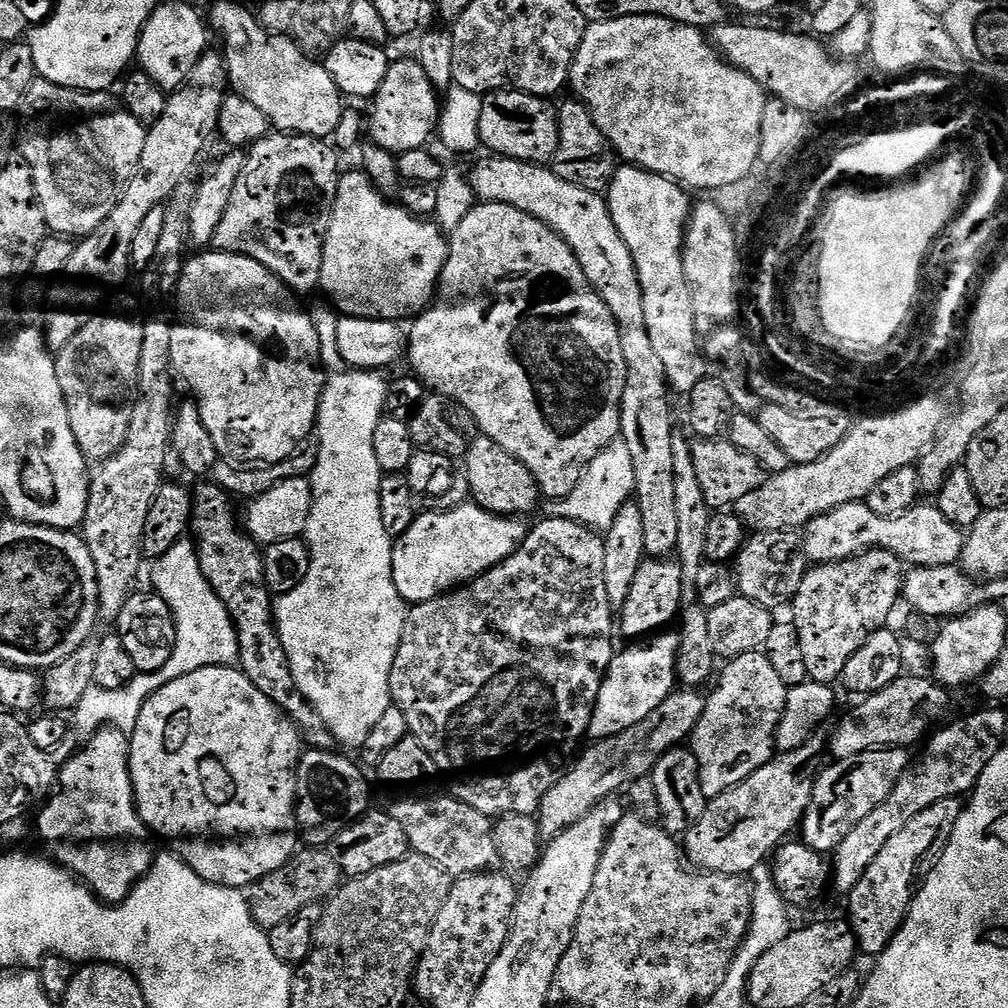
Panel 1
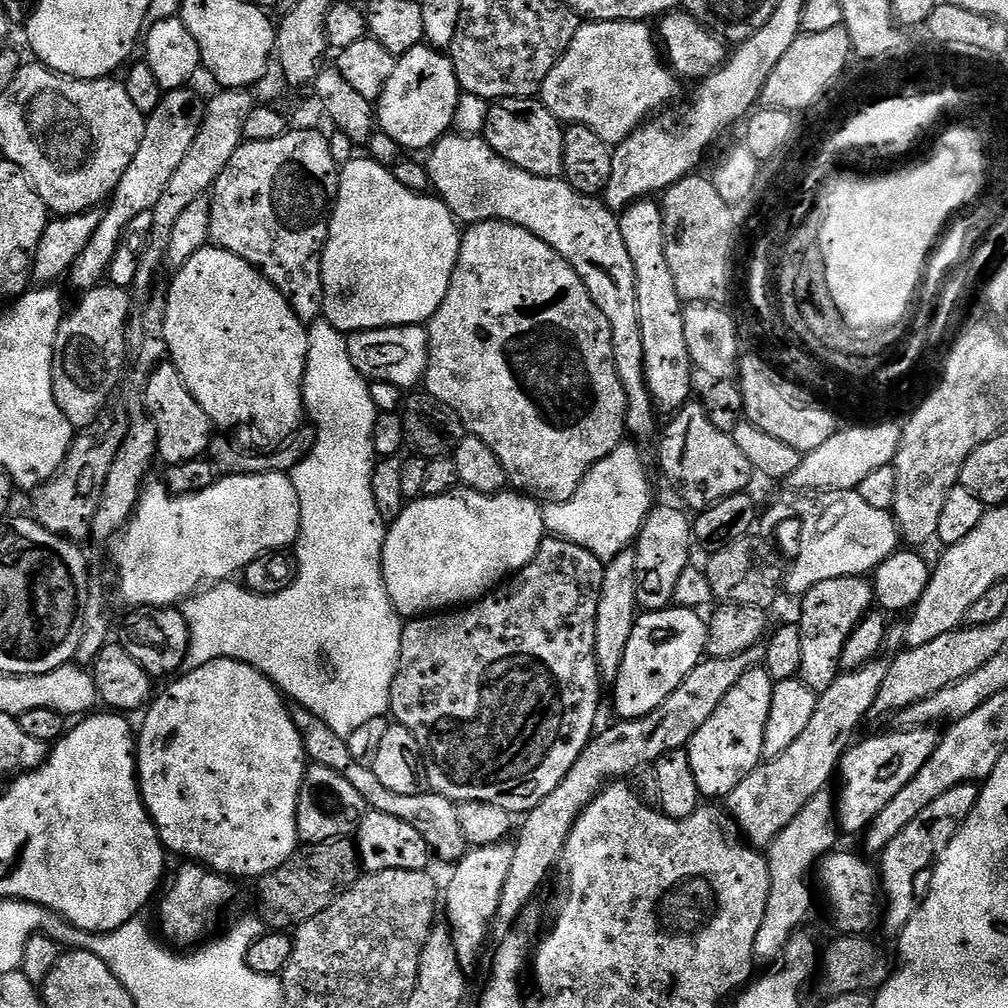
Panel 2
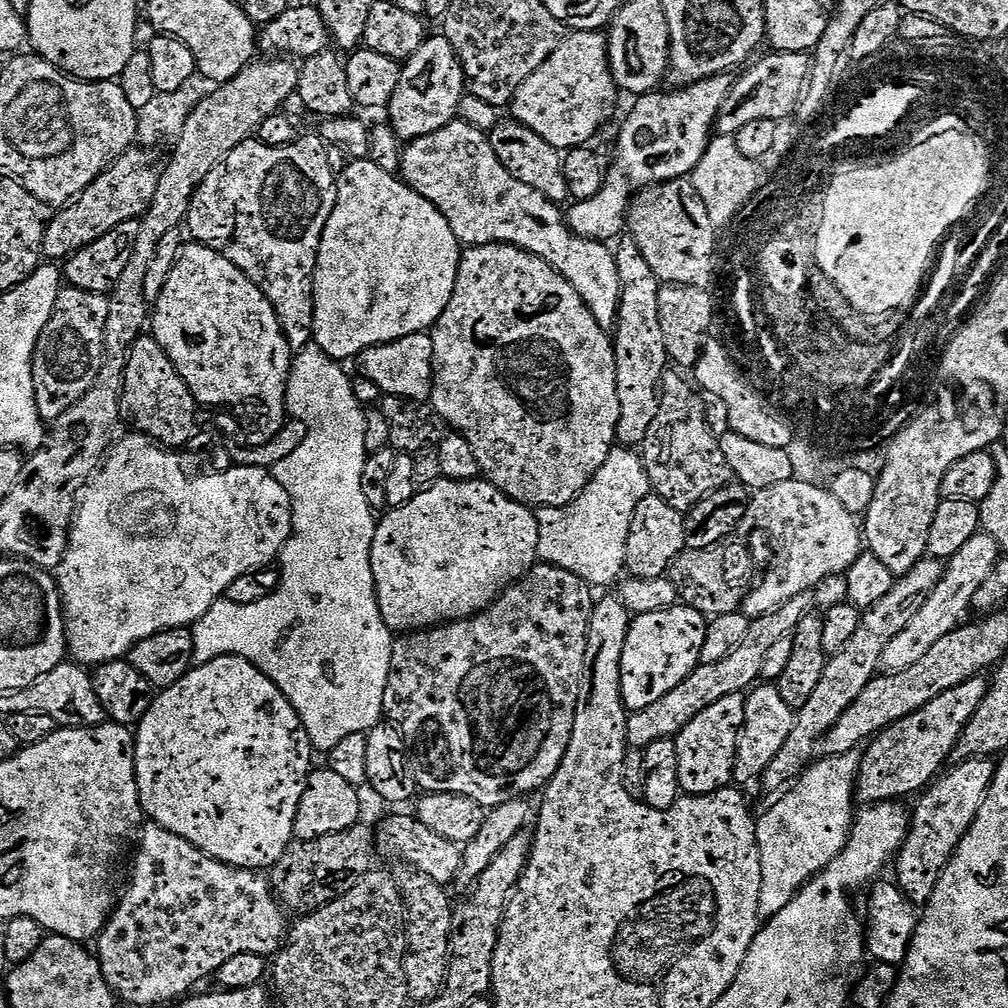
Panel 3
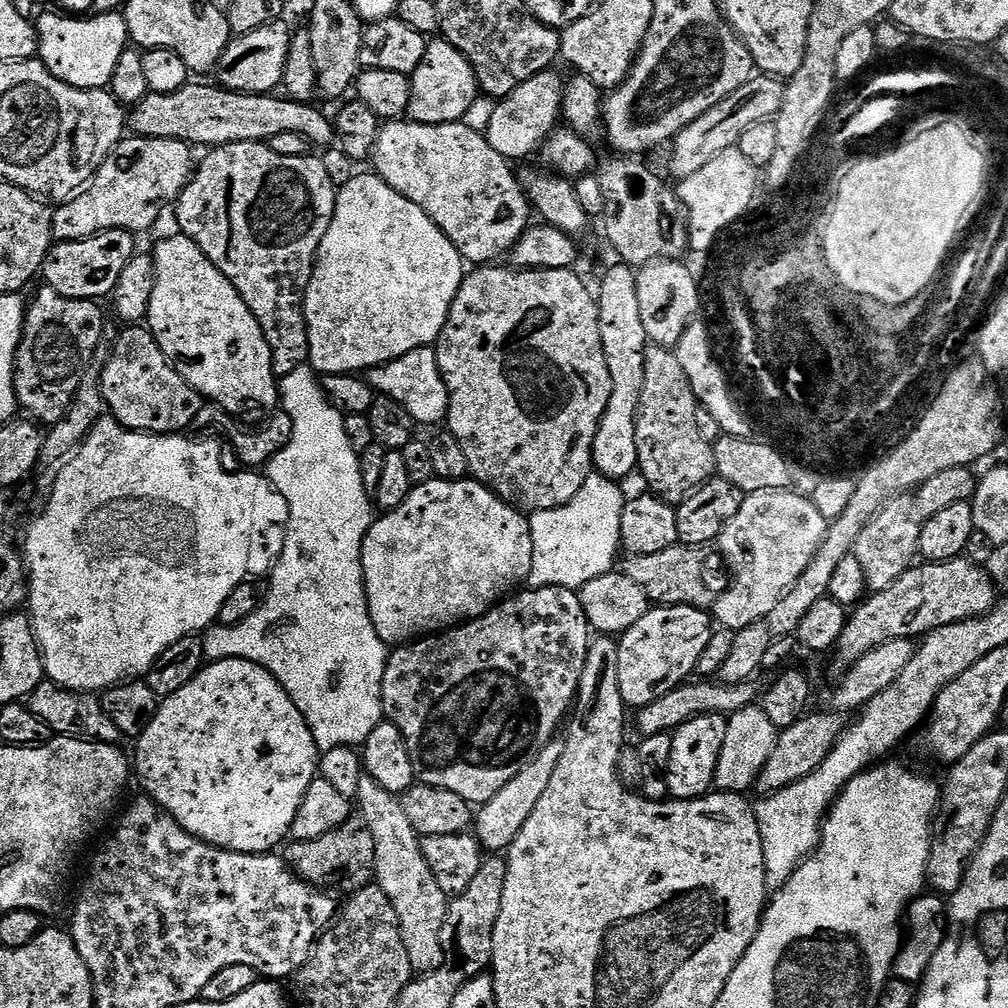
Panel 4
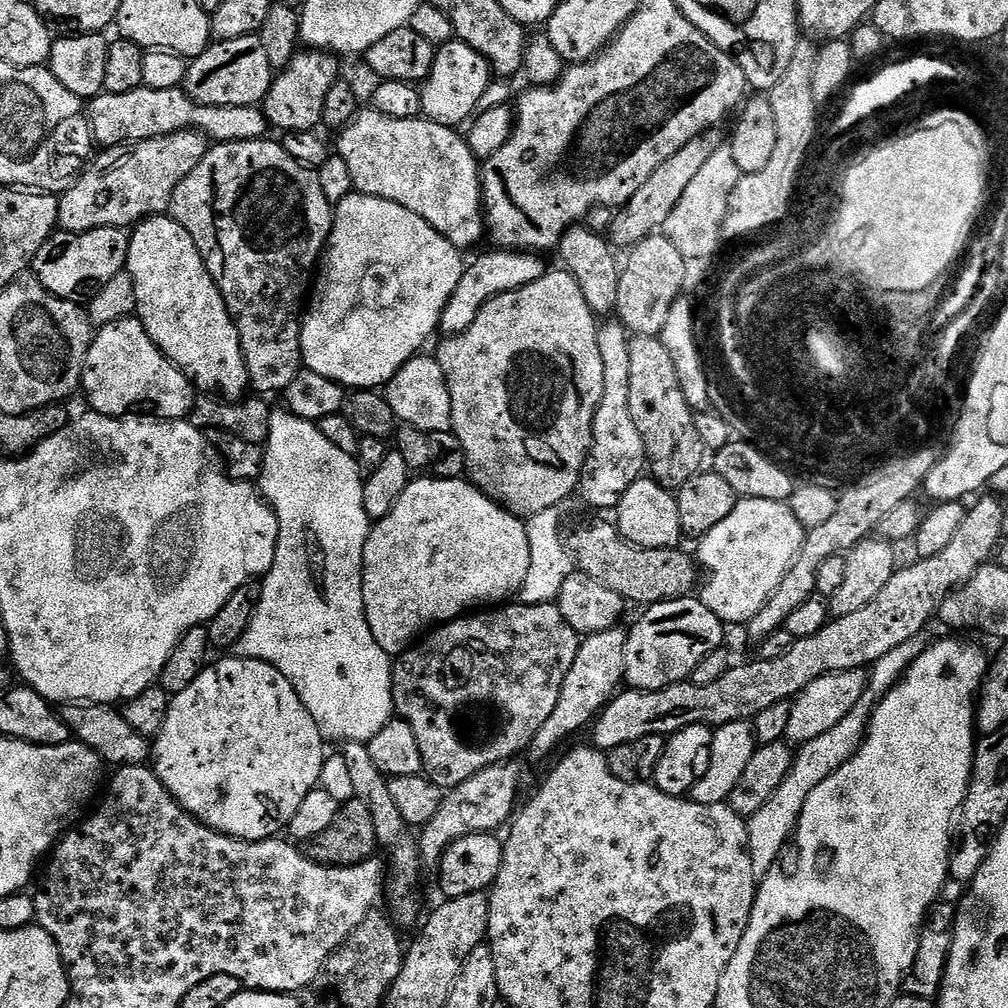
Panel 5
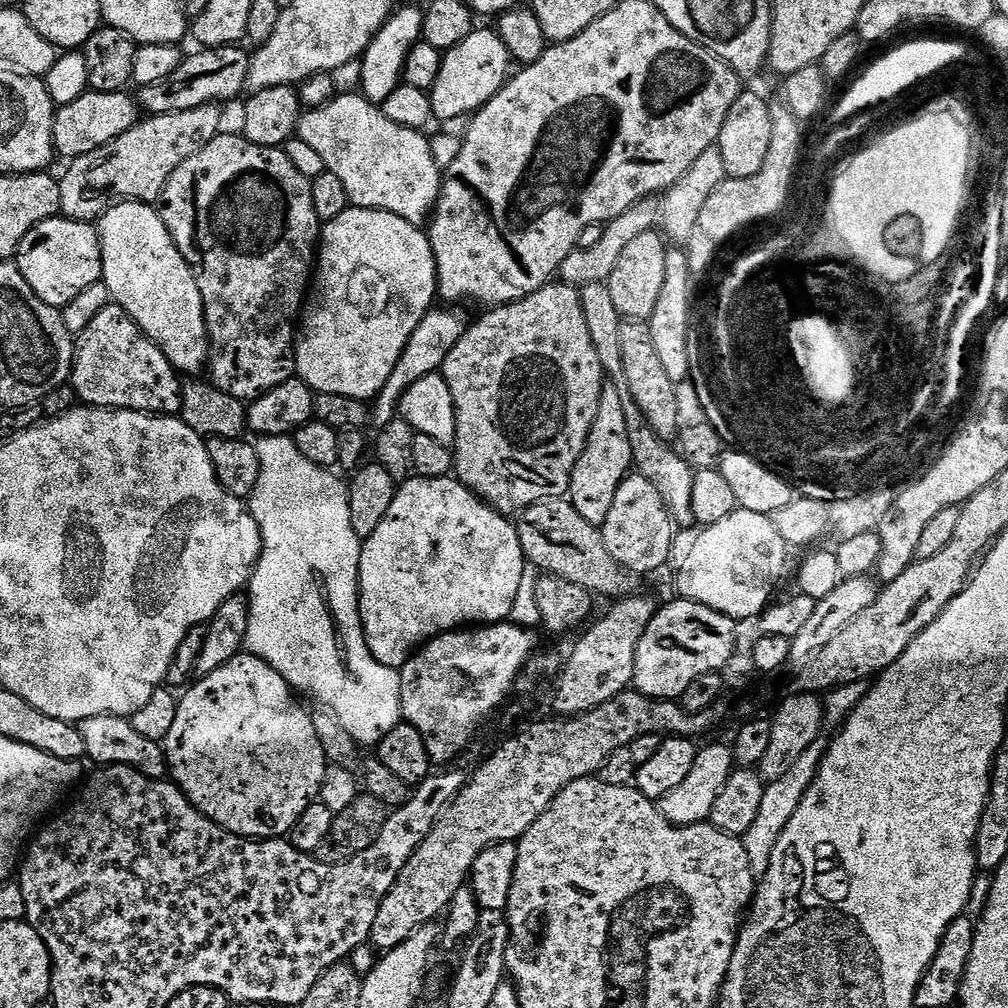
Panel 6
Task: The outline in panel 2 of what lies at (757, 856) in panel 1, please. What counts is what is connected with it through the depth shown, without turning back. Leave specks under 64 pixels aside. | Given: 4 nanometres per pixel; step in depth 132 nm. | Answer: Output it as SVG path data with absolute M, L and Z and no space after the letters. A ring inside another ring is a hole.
M877 658L853 672L840 672L834 683L826 691L817 695L814 714L811 715L806 730L802 730L802 734L798 734L796 741L787 750L782 750L782 754L778 754L773 760L764 760L753 772L746 774L746 778L742 778L742 782L738 782L738 786L734 786L734 790L726 798L728 812L732 815L733 822L740 827L741 834L745 836L743 839L749 845L760 850L767 849L772 839L788 826L819 792L823 792L829 787L827 784L831 780L833 783L840 767L840 757L848 751L853 743L852 735L855 734L856 727L865 717L869 717L878 696L878 689L886 678L887 669L888 660Z

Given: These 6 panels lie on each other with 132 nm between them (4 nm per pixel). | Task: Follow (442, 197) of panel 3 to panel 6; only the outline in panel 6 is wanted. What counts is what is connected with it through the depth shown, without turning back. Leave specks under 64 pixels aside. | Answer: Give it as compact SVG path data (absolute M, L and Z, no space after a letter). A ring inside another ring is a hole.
M340 94L325 108L305 111L298 129L298 139L311 146L324 161L327 171L334 173L342 186L346 186L351 207L398 214L398 218L406 218L406 222L417 226L423 225L433 215L436 203L440 201L442 183L442 169L432 153L432 141L424 135L423 131L415 132L406 126L398 126L398 122L390 122L383 107L373 104L363 94Z

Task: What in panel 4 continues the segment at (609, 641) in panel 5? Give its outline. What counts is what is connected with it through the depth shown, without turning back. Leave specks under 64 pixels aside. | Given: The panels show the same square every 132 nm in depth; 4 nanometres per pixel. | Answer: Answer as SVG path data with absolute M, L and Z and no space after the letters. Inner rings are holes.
M557 738L551 740L542 751L531 760L494 798L490 798L485 804L479 805L478 811L474 816L474 835L480 842L481 848L488 854L503 853L518 838L522 826L530 819L530 814L534 814L534 806L538 806L543 792L548 788L550 778L554 778L554 770L558 770L558 762L562 762L562 750L564 740Z

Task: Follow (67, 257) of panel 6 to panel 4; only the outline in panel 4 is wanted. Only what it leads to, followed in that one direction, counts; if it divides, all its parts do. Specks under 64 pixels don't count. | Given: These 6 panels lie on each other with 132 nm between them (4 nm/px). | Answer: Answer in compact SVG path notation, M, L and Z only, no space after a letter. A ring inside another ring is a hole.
M115 228L85 240L61 240L53 243L44 260L43 283L58 290L58 294L75 300L99 301L100 296L111 297L116 291L118 278L122 278L122 270L126 270L133 256L137 255L136 240L133 233Z

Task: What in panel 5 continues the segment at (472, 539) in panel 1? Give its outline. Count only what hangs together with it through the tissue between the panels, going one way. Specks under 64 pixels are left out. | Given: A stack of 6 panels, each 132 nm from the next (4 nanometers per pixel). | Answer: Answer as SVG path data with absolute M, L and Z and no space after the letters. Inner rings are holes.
M416 478L409 482L402 498L398 498L394 510L390 510L390 514L386 514L386 518L375 521L371 525L368 541L364 547L362 594L366 606L366 622L370 622L370 630L374 633L374 639L377 640L378 646L382 646L382 650L386 650L386 654L393 658L402 655L413 647L421 634L427 633L441 624L449 624L451 620L459 620L461 616L471 613L473 610L484 610L489 606L500 606L511 601L519 593L522 582L526 582L526 570L530 570L528 525L521 517L510 514L506 509L495 504L489 496L482 495L467 479L420 479L424 478Z

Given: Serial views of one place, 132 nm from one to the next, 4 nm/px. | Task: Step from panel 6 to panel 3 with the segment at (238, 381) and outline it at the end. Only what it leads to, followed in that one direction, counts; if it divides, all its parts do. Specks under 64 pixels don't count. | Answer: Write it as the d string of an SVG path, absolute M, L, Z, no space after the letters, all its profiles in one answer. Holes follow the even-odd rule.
M301 135L299 139L293 141L292 144L284 145L281 148L264 145L261 140L253 138L242 142L234 150L230 150L230 154L226 154L224 161L210 174L206 174L202 186L198 186L198 190L190 202L186 228L190 233L191 239L195 241L195 243L205 244L207 248L215 248L218 254L222 254L227 260L234 262L234 266L238 266L238 270L242 270L242 274L246 274L246 278L250 278L250 282L254 282L258 285L262 290L262 294L266 294L270 306L274 306L276 317L282 326L284 336L287 338L289 346L294 350L299 350L304 348L307 344L313 343L314 282L312 281L312 275L316 273L316 259L318 258L318 246L322 242L322 230L326 230L326 222L330 222L330 214L334 210L334 202L338 198L337 179L338 173L334 170L330 170L328 145L320 139L319 135Z

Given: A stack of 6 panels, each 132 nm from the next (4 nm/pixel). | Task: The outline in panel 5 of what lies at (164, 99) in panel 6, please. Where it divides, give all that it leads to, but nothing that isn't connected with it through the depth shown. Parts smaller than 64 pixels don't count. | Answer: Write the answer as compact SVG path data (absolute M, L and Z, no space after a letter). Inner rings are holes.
M259 35L243 36L209 44L205 52L190 61L182 87L202 106L256 106L268 97L273 79L274 70Z

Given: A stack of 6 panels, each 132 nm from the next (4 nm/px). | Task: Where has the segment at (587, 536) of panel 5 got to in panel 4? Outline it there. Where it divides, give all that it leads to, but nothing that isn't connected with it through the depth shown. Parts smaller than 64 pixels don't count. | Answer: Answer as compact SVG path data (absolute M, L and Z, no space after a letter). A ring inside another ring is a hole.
M677 542L666 550L658 550L658 554L650 554L649 556L629 555L627 559L628 561L625 564L623 561L622 564L624 573L630 578L634 578L634 582L638 582L638 586L642 586L642 590L646 590L649 601L660 606L681 604L691 608L712 610L715 609L718 598L722 598L722 594L728 589L730 573L727 564L724 563L724 557L715 547L707 544L682 544Z

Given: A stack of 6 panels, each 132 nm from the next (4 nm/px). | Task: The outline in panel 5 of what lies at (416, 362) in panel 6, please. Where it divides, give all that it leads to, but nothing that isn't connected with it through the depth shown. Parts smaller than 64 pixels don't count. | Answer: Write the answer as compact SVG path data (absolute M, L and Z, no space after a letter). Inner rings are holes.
M491 250L484 252L476 261L465 267L458 286L454 286L454 294L450 294L450 302L446 302L446 310L442 310L439 331L445 337L457 336L465 332L478 318L478 310L486 306L496 296L506 294L510 290L518 290L522 286L530 286L530 282L538 282L546 271L539 255L523 250Z

